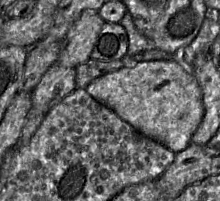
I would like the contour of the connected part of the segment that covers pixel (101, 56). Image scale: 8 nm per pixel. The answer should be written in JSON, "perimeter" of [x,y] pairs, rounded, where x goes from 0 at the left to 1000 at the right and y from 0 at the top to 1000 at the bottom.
{"perimeter":[[[482,114],[436,189],[409,289],[455,303],[550,299],[577,274],[582,179],[545,114]]]}

